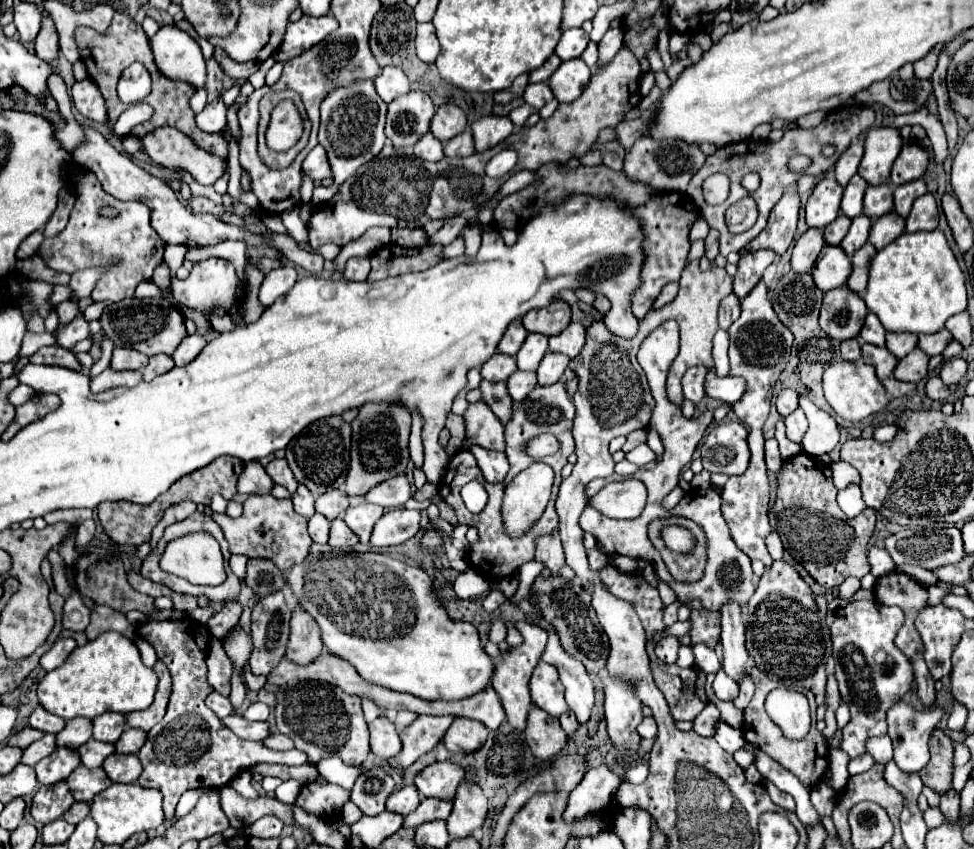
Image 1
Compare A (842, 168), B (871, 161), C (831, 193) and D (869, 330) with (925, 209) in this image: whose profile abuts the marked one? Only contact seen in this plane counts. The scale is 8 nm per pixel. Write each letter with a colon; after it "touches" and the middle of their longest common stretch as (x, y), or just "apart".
A: apart
B: apart
C: apart
D: apart

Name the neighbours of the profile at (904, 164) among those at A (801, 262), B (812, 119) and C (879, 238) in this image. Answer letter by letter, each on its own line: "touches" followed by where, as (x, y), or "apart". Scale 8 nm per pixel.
A: apart
B: apart
C: apart

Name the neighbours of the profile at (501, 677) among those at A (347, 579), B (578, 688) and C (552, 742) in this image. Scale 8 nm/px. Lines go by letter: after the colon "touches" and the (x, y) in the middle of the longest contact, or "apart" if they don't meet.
A: touches (493, 673)
B: touches (545, 645)
C: touches (527, 718)

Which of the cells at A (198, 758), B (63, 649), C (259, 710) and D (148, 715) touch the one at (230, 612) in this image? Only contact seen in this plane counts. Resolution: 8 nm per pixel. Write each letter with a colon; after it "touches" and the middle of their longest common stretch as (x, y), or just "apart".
A: touches (206, 630)
B: apart
C: apart
D: apart

